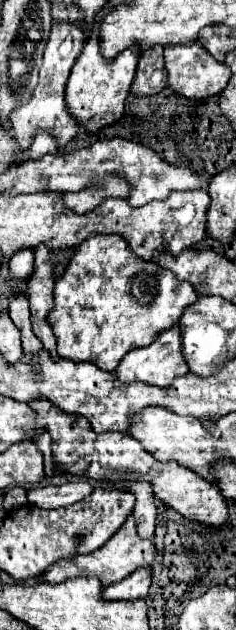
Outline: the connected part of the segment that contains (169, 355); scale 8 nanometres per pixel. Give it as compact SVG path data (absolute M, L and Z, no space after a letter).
M175 323L171 329L165 329L159 337L155 337L155 341L149 347L129 351L115 371L117 371L121 383L143 381L143 383L149 383L149 385L159 385L159 387L167 387L167 385L173 383L175 377L187 375L189 369L187 369L187 363L183 361L183 355L181 355L179 323Z

